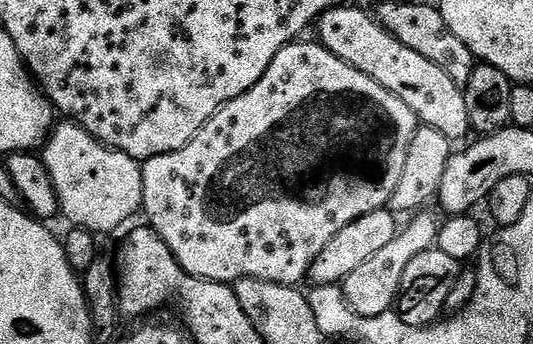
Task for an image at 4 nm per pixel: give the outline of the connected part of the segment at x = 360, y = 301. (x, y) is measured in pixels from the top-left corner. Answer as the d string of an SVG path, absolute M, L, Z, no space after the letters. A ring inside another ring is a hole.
M423 210L408 220L411 221L396 231L393 242L389 242L385 250L373 254L373 258L368 258L358 270L353 270L353 274L349 274L349 278L345 278L342 282L341 287L347 305L361 318L377 318L377 314L392 311L401 290L401 278L409 262L413 262L417 254L425 254L425 250L436 247L440 217L435 217L431 210Z

